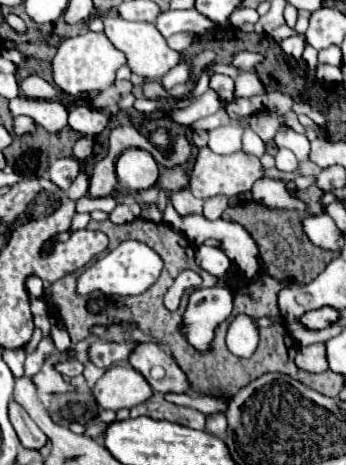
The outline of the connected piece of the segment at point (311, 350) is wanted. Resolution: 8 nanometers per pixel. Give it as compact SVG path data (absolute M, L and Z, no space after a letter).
M324 344L300 348L300 352L296 354L296 366L306 372L314 372L314 374L326 372L328 364L326 364L326 356L324 356Z

